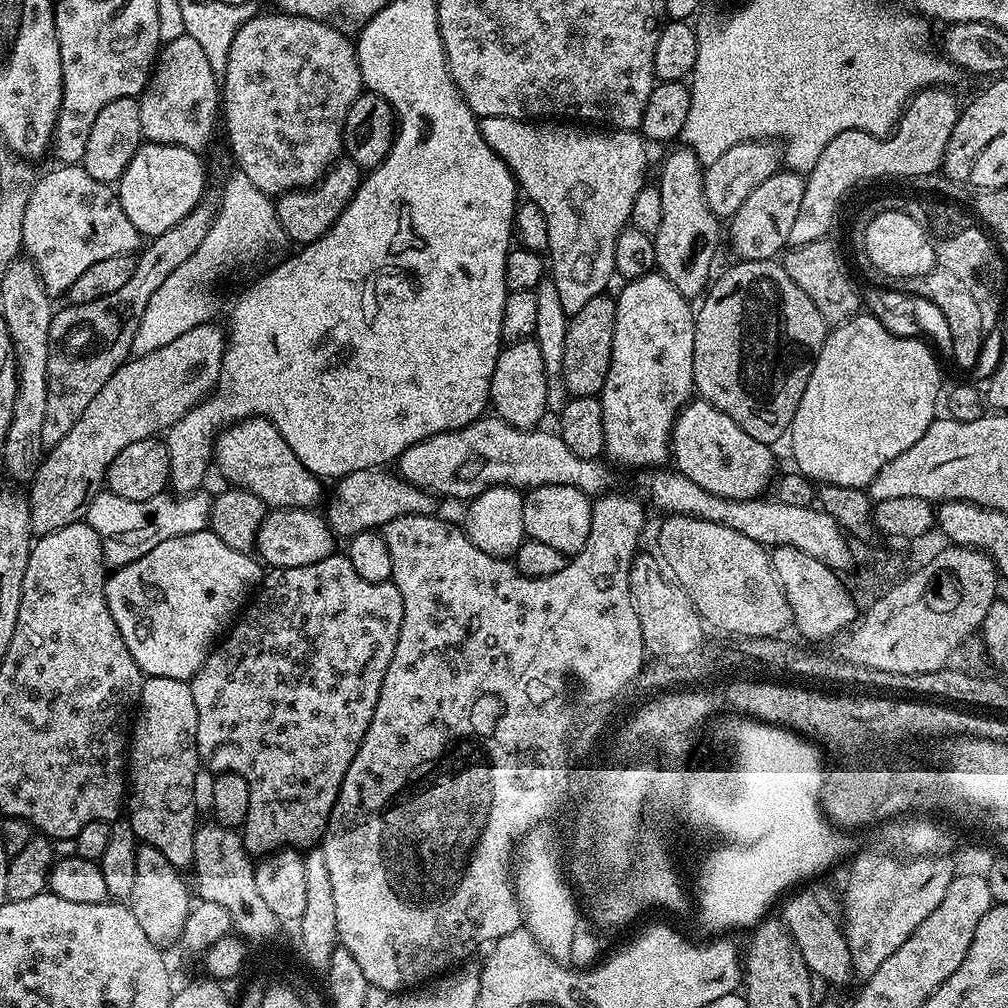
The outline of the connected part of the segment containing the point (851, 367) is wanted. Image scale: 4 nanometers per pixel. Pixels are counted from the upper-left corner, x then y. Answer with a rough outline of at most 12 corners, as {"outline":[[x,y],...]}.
{"outline":[[835,325],[792,419],[799,475],[864,490],[938,416],[923,339]]}

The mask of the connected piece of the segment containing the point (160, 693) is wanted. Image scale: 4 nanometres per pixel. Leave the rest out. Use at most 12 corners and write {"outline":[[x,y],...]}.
{"outline":[[145,676],[126,780],[137,841],[191,869],[198,710]]}

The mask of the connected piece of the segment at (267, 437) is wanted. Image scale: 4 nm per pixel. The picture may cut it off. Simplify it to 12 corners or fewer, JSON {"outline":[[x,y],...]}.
{"outline":[[272,421],[217,435],[214,468],[269,509],[317,507],[321,477]]}

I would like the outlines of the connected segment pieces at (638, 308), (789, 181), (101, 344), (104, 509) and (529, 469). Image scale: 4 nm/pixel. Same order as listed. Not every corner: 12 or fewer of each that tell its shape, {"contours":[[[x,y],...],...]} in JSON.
{"contours":[[[660,271],[623,285],[604,452],[669,463],[696,314]],[[775,172],[738,206],[726,232],[740,260],[789,247],[805,177]],[[217,216],[151,237],[130,282],[50,322],[42,442],[53,448],[129,359],[154,290]],[[101,490],[86,522],[117,569],[205,531],[204,490],[145,500]],[[495,414],[400,455],[433,497],[487,488],[609,487],[599,459]]]}

